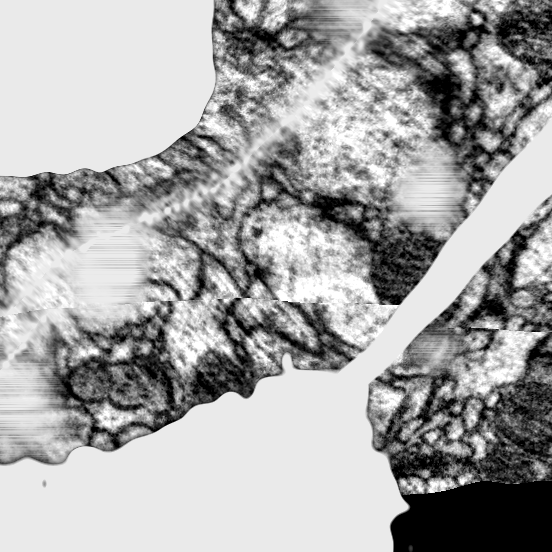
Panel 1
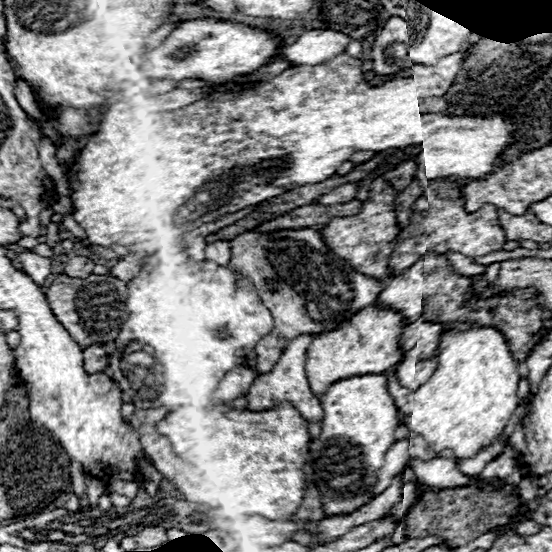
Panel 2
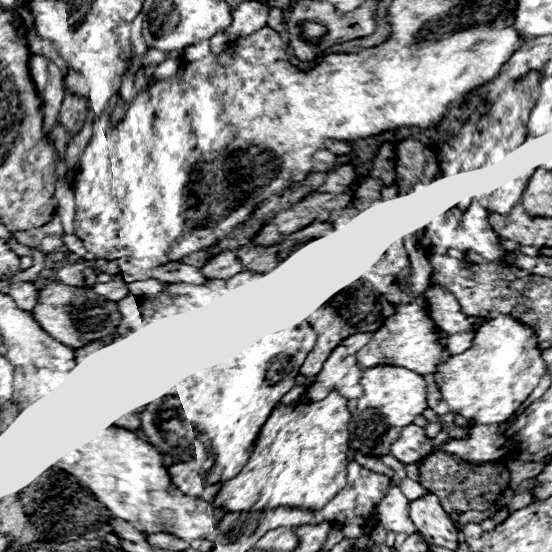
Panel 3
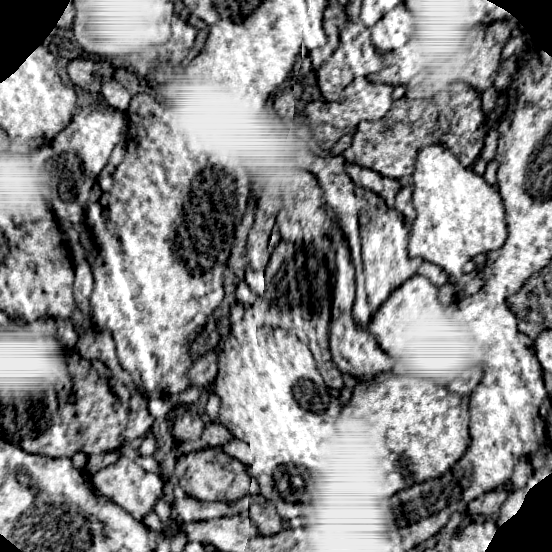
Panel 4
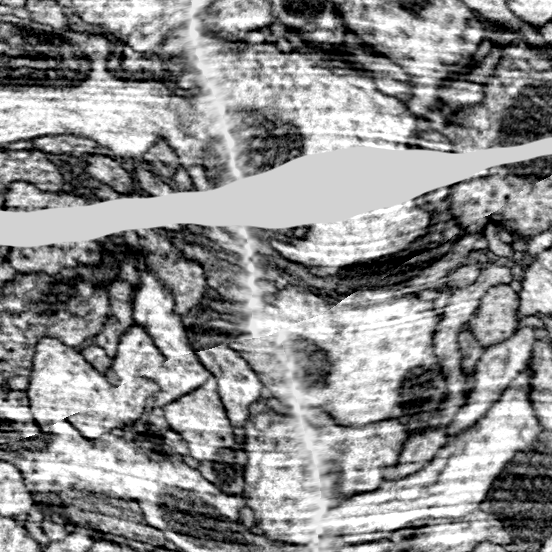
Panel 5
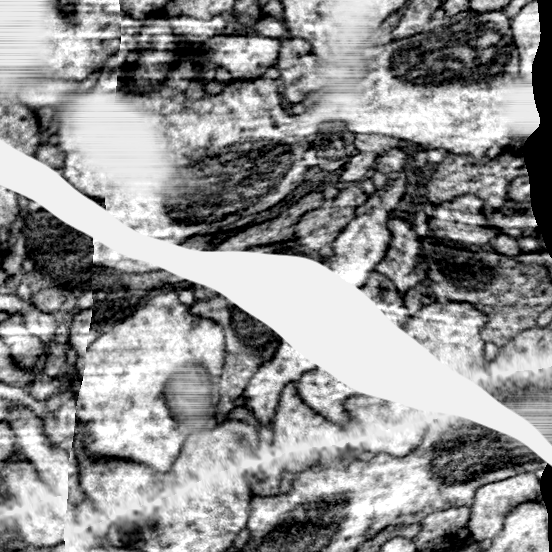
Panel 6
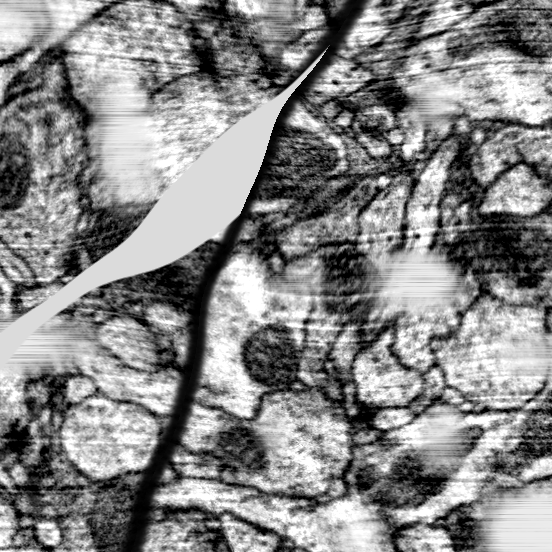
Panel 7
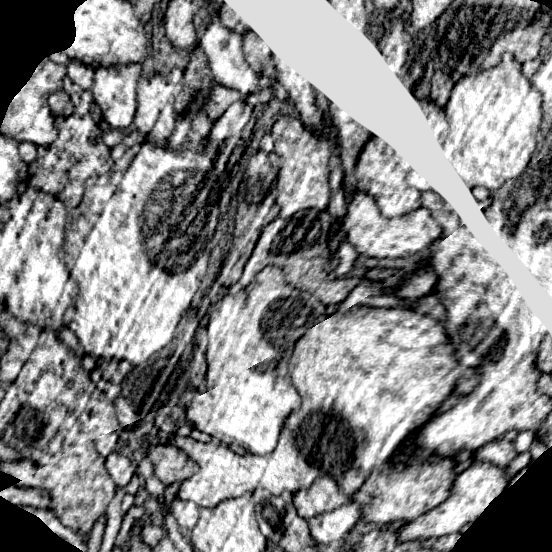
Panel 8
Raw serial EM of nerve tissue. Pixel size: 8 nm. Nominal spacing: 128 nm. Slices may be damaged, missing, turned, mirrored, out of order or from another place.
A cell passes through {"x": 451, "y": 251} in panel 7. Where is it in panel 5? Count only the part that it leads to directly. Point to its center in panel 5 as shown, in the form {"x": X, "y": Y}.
{"x": 121, "y": 319}

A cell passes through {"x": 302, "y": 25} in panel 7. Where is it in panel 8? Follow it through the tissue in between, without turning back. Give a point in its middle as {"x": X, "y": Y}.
{"x": 80, "y": 75}

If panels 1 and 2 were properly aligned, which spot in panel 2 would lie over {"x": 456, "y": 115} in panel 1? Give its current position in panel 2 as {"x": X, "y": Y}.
{"x": 56, "y": 192}

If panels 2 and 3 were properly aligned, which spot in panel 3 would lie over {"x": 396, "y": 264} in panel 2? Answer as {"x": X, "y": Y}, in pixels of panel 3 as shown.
{"x": 417, "y": 291}

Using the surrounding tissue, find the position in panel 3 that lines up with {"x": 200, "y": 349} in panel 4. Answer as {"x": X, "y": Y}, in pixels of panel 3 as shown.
{"x": 151, "y": 264}

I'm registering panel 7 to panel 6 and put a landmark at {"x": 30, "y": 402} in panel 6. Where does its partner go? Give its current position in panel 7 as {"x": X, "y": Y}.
{"x": 147, "y": 409}

